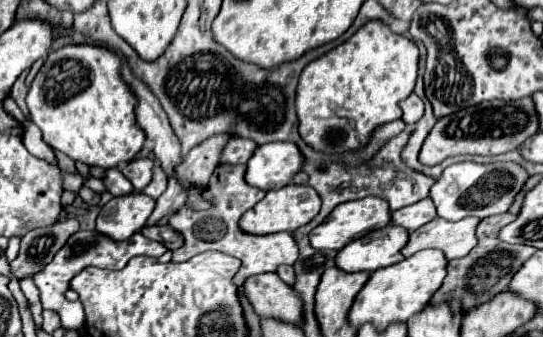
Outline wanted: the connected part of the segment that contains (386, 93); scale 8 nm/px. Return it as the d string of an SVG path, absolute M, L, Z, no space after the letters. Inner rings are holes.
M368 20L350 40L326 52L324 56L312 60L304 68L296 92L296 112L300 118L302 138L324 154L346 152L366 144L376 126L384 122L392 122L402 116L398 102L410 96L416 86L418 60L420 60L420 50L412 40L394 34L390 26L380 20Z

